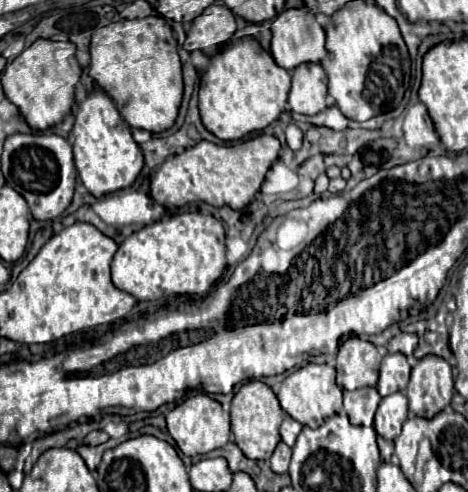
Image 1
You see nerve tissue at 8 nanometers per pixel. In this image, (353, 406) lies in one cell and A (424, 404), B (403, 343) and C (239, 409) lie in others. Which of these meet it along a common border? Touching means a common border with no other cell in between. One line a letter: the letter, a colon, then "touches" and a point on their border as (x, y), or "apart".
A: apart
B: apart
C: apart

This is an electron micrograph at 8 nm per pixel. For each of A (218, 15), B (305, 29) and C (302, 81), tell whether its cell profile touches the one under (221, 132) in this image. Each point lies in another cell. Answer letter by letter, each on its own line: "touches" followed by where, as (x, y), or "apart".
A: touches (222, 46)
B: touches (277, 63)
C: touches (289, 90)

